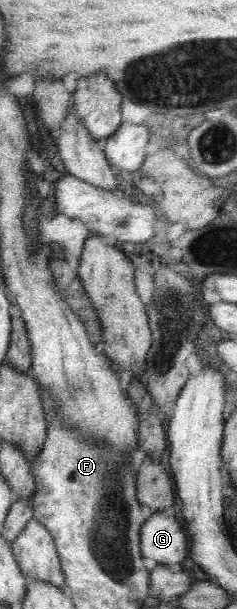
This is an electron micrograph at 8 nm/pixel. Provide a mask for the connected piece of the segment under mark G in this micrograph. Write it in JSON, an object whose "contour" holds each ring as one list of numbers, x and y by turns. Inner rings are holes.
{"contour":[[156,512,139,528,139,553,156,564,181,565,188,548,185,528,174,519,173,512]]}

